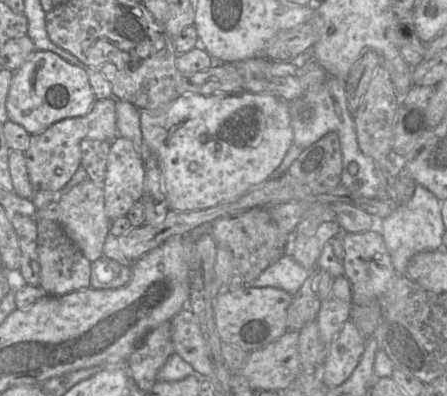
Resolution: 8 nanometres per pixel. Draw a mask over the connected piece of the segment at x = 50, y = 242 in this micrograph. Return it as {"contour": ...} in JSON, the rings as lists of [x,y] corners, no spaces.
{"contour":[[[38,220],[37,256],[40,264],[39,287],[46,295],[64,295],[90,286],[91,262],[81,253],[56,221]]]}

